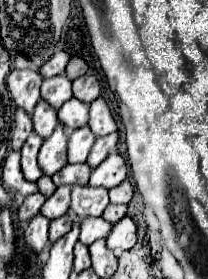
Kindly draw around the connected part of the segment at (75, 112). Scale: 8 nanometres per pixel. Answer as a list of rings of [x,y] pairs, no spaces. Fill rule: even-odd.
[[[73,97],[57,111],[57,117],[65,127],[79,129],[79,127],[87,125],[87,121],[89,121],[89,105]]]

